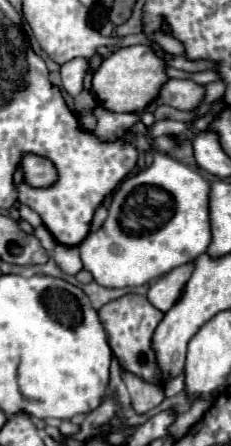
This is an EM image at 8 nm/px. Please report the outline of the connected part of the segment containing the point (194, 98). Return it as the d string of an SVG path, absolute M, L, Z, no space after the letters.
M171 79L161 89L161 95L155 103L147 107L147 111L153 111L157 105L171 105L181 111L193 111L197 109L205 99L205 87L197 85L191 79Z

